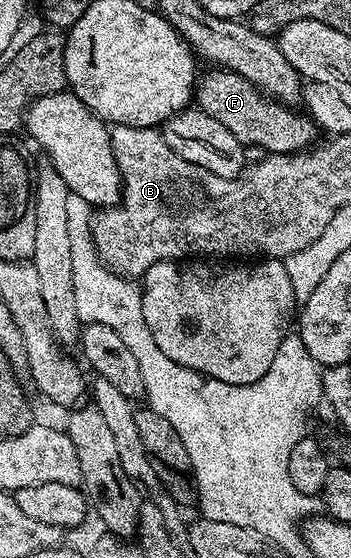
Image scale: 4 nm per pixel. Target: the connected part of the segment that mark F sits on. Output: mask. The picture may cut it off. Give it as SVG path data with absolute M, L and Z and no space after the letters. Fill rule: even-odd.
M210 67L207 70L196 82L197 108L212 115L216 123L228 127L242 146L259 145L267 154L301 153L319 140L320 130L305 112L294 113L298 111L261 93L244 75L236 75L231 69Z

